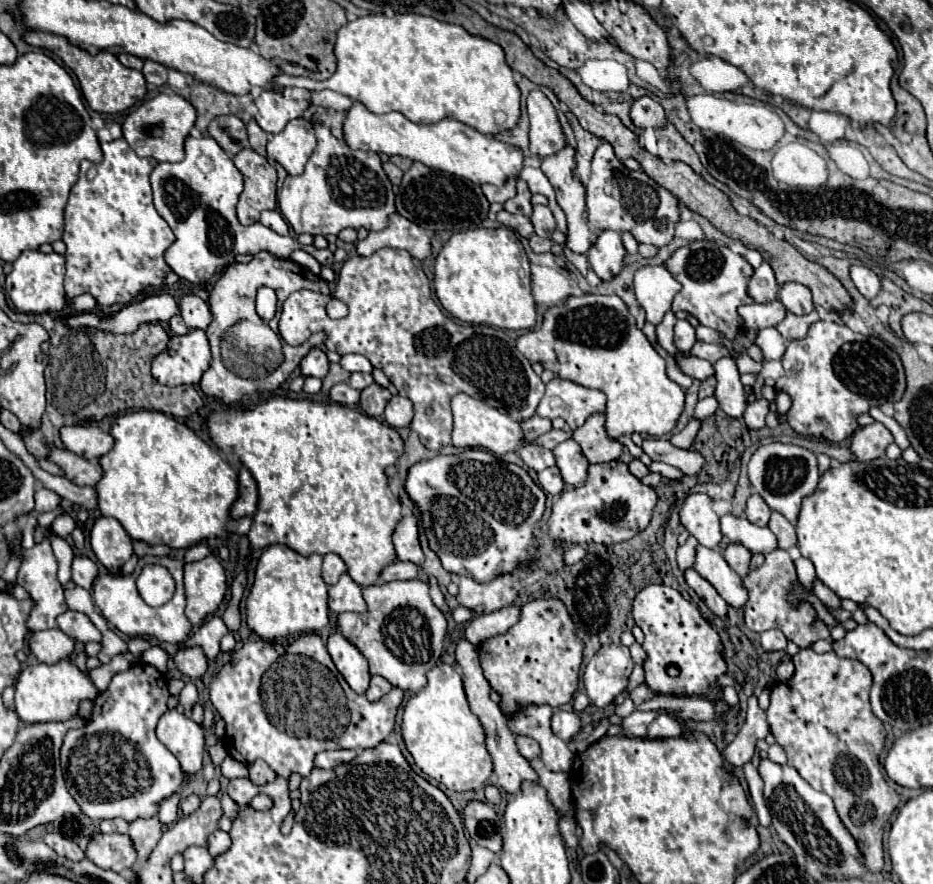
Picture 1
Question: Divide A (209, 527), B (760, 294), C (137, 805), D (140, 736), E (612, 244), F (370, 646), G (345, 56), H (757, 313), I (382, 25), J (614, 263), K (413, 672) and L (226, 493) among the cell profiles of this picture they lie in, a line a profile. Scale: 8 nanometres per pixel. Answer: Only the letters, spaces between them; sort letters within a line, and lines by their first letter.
A L
B
C D
E J
F K
G I
H

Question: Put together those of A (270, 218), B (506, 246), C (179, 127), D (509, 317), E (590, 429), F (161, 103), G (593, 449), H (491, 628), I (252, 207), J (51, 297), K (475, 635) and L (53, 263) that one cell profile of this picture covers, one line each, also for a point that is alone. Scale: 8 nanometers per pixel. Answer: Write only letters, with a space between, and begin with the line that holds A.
A
B D
C F
E G
H K
I
J L

